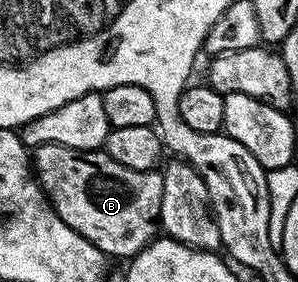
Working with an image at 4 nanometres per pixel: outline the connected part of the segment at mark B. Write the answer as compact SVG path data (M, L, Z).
M53 145L34 147L33 169L57 216L61 216L61 220L65 220L73 232L85 236L85 240L92 242L103 254L112 259L130 260L155 241L160 229L163 191L163 176L158 169L137 172L133 168L125 168L125 164L117 164L117 160L113 160L102 149L74 150Z

